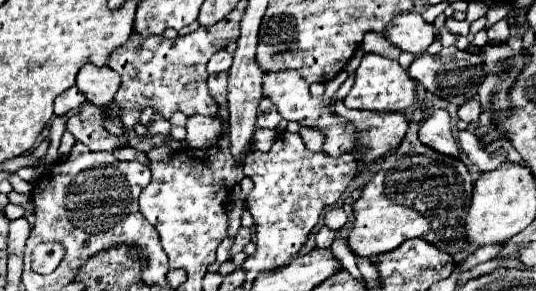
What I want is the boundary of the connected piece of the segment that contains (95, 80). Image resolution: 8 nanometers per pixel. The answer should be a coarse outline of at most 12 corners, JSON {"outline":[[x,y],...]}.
{"outline":[[83,65],[77,87],[104,106],[121,85],[111,67]]}

